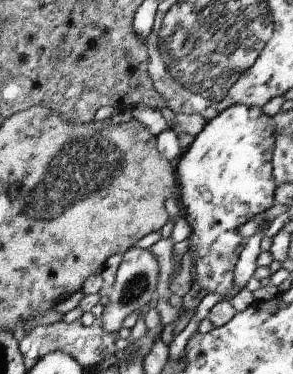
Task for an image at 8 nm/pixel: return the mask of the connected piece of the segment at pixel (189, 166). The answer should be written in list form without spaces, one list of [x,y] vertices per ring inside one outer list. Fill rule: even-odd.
[[[236,104],[230,106],[228,109],[225,109],[217,118],[214,120],[210,120],[205,123],[202,131],[197,134],[195,140],[188,146],[187,150],[181,155],[181,158],[178,160],[177,174],[178,174],[178,185],[179,185],[179,197],[177,198],[179,202],[179,206],[181,209],[181,213],[183,217],[186,218],[186,221],[191,225],[192,231],[190,236],[187,237],[189,241],[189,252],[193,256],[193,261],[195,261],[194,273],[192,275],[192,282],[195,280],[198,285],[209,293],[219,293],[224,297],[224,300],[230,301],[239,292],[239,289],[236,289],[236,285],[234,285],[234,265],[236,265],[236,261],[238,261],[238,255],[242,253],[242,249],[244,249],[244,243],[246,243],[246,239],[238,233],[238,227],[242,225],[242,223],[246,223],[248,219],[252,219],[256,213],[262,213],[266,209],[270,209],[275,203],[274,192],[276,191],[276,181],[273,176],[273,155],[274,148],[276,147],[276,137],[275,137],[275,129],[274,118],[270,118],[261,113],[262,108],[259,107],[250,107],[250,106],[241,106],[240,104]]]

